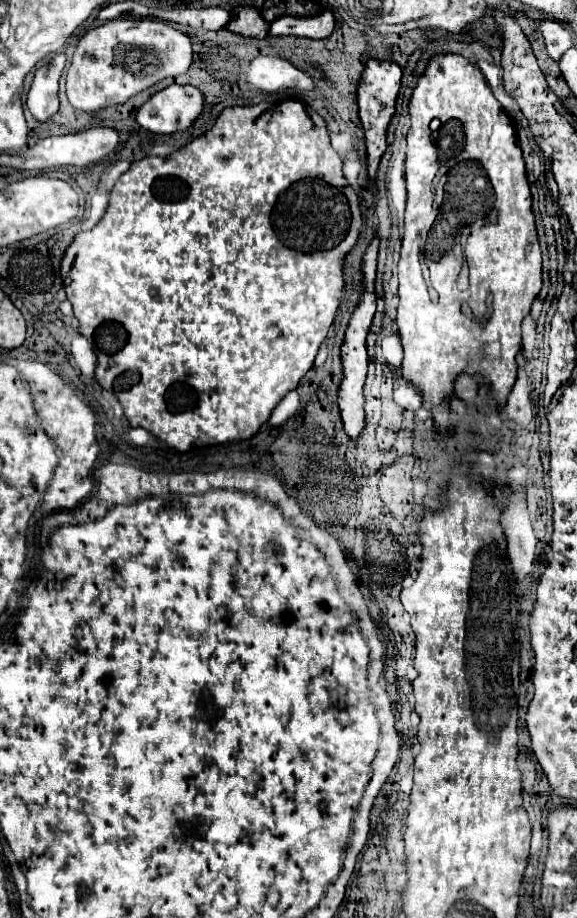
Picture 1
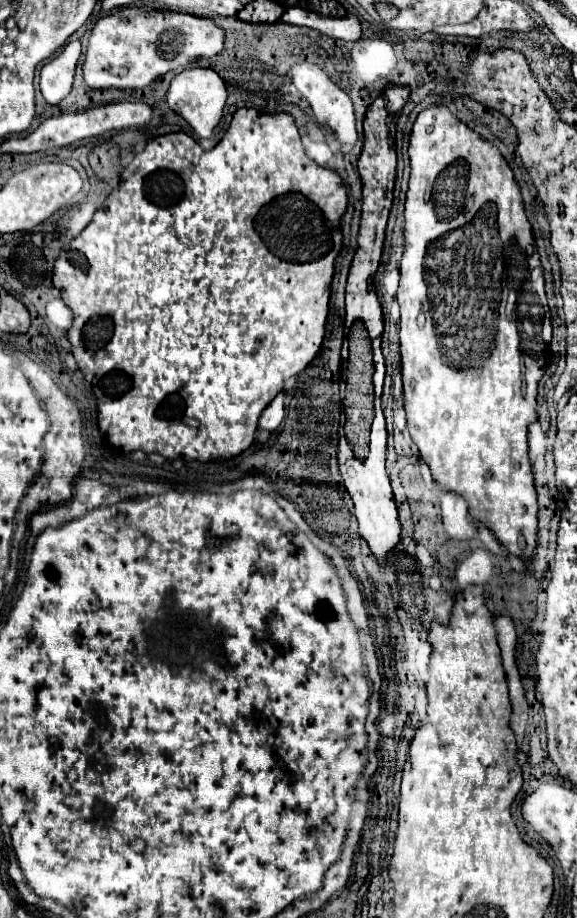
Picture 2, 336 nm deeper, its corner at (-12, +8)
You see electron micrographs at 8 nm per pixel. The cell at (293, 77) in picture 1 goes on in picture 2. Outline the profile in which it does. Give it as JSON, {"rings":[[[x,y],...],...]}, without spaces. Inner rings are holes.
{"rings":[[[295,62],[291,66],[289,78],[293,82],[293,86],[301,92],[301,96],[311,104],[313,114],[317,118],[317,122],[323,128],[333,130],[333,134],[337,136],[337,140],[341,144],[355,144],[357,142],[357,128],[355,128],[355,114],[353,114],[353,104],[351,98],[347,96],[345,90],[341,90],[327,74],[323,68],[319,68],[317,64],[311,62]]]}

